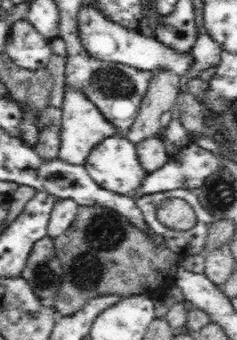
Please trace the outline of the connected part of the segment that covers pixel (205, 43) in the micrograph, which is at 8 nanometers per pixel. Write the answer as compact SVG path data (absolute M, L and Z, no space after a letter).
M203 28L202 33L198 34L198 38L190 53L194 61L192 62L191 68L179 77L180 93L187 93L187 83L199 76L199 72L203 72L203 70L219 64L221 47Z

